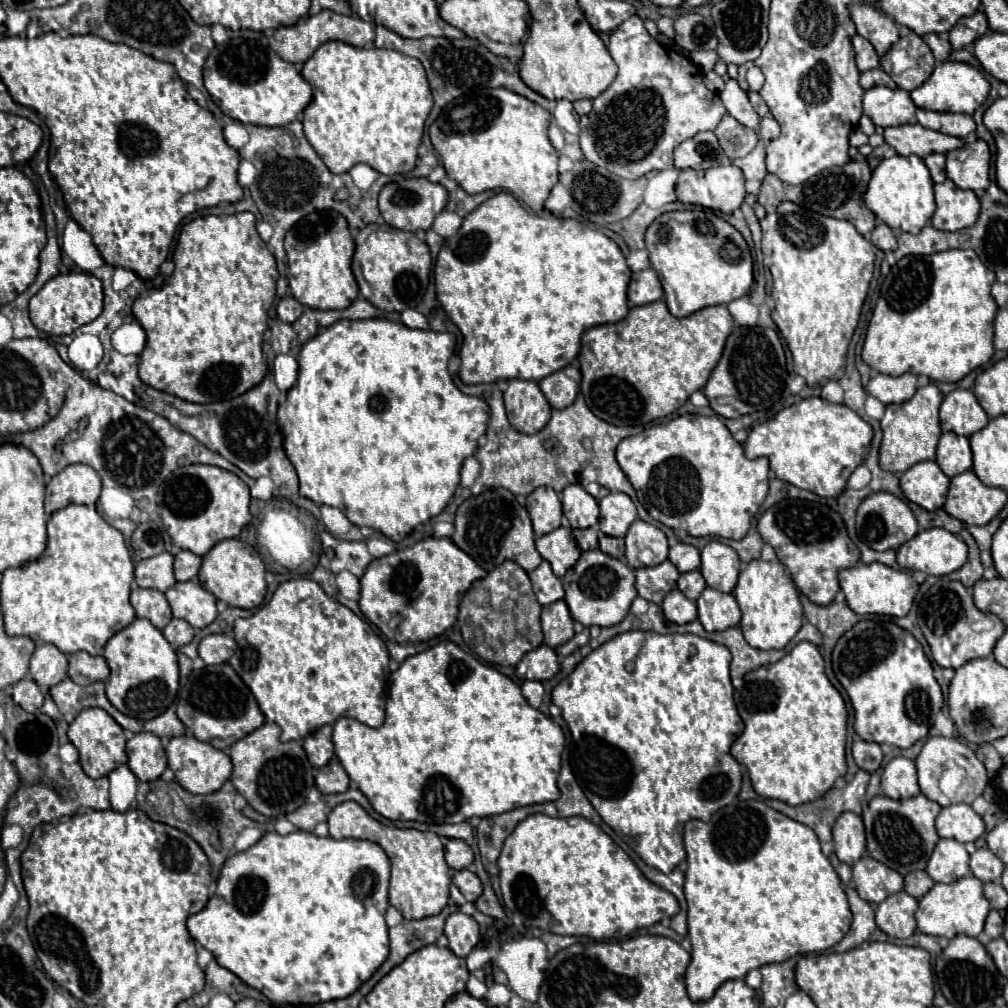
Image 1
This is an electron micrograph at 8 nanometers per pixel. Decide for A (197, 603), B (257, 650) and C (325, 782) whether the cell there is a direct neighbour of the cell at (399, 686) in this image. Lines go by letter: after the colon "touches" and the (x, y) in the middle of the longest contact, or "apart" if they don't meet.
A: apart
B: touches (366, 723)
C: touches (344, 769)

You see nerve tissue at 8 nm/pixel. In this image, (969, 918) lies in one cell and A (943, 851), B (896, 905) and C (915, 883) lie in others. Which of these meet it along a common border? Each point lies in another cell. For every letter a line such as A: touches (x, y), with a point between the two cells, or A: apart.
A: touches (952, 881)
B: touches (914, 915)
C: touches (926, 891)

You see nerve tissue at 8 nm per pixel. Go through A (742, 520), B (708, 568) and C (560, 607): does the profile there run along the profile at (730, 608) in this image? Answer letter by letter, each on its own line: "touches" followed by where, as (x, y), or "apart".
A: apart
B: touches (719, 591)
C: apart

